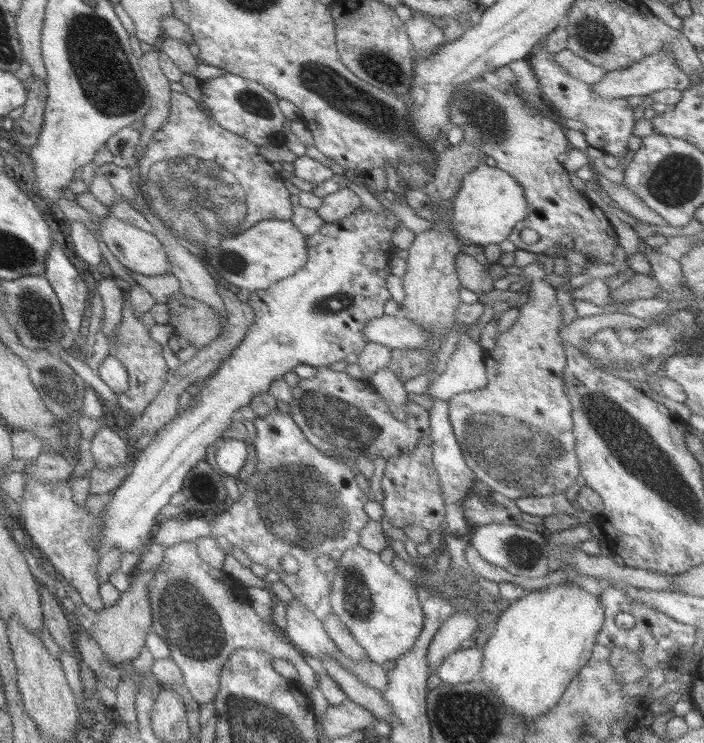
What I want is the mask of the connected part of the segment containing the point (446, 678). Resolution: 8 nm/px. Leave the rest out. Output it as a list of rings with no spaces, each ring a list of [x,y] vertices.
[[[481,647],[458,648],[435,668],[433,674],[445,686],[474,681],[481,670],[481,658]]]

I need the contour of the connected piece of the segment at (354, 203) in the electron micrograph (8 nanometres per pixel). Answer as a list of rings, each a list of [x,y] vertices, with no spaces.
[[[341,188],[341,190],[333,192],[333,194],[323,196],[316,208],[316,213],[325,223],[334,223],[361,206],[359,198],[351,190]]]

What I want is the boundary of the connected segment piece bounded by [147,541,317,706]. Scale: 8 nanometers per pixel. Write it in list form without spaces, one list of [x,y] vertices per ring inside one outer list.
[[[183,541],[163,548],[162,561],[155,567],[153,581],[147,585],[147,590],[149,590],[147,600],[151,610],[151,631],[168,644],[169,658],[179,668],[182,684],[197,706],[212,702],[218,689],[219,672],[227,658],[237,649],[259,649],[266,652],[267,656],[271,656],[271,659],[283,659],[290,662],[297,669],[298,681],[303,684],[303,693],[306,696],[312,688],[316,687],[316,674],[303,661],[302,652],[286,639],[279,638],[270,626],[255,614],[245,590],[237,582],[222,571],[211,569],[199,559],[194,541]]]

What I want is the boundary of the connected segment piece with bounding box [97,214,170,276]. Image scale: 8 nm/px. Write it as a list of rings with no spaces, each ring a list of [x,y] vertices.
[[[108,214],[98,220],[97,236],[105,243],[109,252],[130,272],[137,272],[143,276],[157,276],[166,274],[170,270],[170,264],[161,243],[150,232],[125,224]]]

